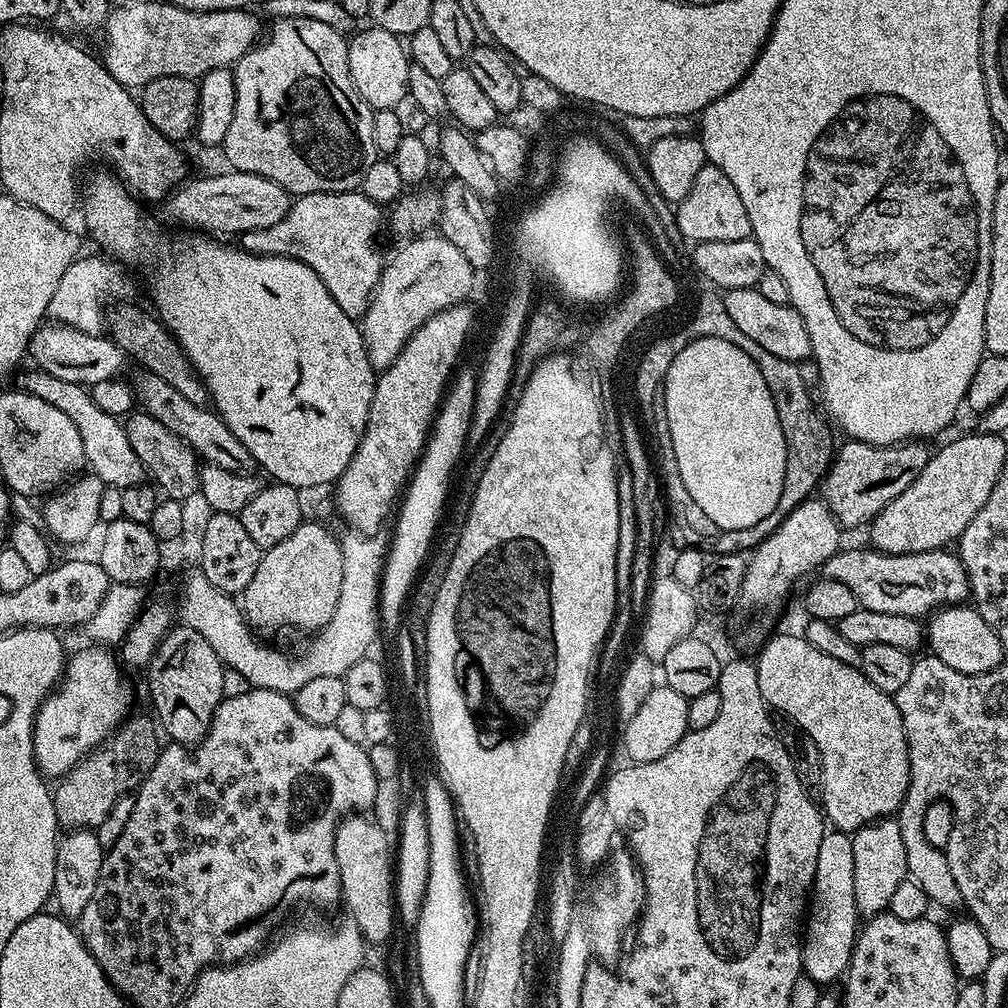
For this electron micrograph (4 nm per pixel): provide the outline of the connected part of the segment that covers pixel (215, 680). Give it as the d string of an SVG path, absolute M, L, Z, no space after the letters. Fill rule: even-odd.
M172 626L162 637L146 667L146 673L152 679L148 684L148 692L152 695L152 704L156 707L154 716L163 735L168 735L167 739L177 744L194 746L208 732L216 708L226 695L226 669L220 663L218 654L214 654L210 642L206 642L198 630L179 627Z

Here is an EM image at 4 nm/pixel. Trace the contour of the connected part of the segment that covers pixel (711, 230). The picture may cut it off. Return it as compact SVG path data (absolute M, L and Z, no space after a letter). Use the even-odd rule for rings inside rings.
M704 163L702 170L698 170L698 178L694 180L690 194L679 201L675 211L678 230L688 242L726 242L747 240L752 236L750 214L746 214L746 206L742 206L742 194L734 190L734 182L730 182L716 164Z

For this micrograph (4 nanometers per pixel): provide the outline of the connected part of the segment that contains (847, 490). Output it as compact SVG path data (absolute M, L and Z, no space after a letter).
M851 438L835 449L832 465L822 481L822 499L845 529L867 525L902 490L926 470L930 448L924 442L901 442L890 446L874 446Z

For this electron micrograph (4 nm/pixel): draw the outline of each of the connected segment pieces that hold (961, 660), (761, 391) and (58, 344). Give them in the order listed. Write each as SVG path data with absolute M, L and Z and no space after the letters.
M949 606L939 609L927 621L926 644L931 655L937 656L939 660L946 662L946 666L950 666L950 670L958 670L963 676L994 670L1000 667L1006 656L998 642L998 634L990 630L982 614L972 606Z
M698 336L678 347L678 356L670 364L663 389L666 398L662 420L668 423L668 440L676 459L674 471L682 474L690 498L721 530L742 530L762 522L778 506L786 474L786 438L762 370L734 342Z
M45 323L37 328L28 343L30 356L36 359L35 367L46 374L54 375L63 382L72 382L83 386L91 386L98 382L117 379L121 375L126 357L124 351L107 335L82 334L82 330L74 330L65 324Z

